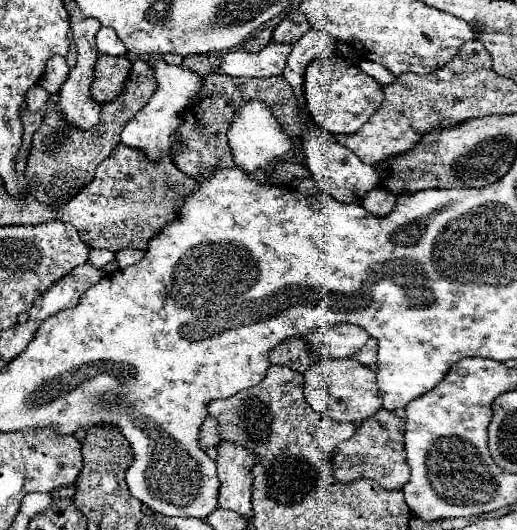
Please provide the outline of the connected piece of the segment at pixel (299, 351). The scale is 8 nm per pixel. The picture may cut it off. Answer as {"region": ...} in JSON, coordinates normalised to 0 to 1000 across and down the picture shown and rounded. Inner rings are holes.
{"region":[[[561,636],[534,651],[518,666],[518,677],[526,689],[553,689],[576,704],[588,704],[596,692],[603,692],[596,651],[576,636]]]}

